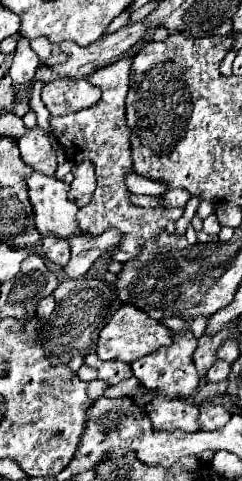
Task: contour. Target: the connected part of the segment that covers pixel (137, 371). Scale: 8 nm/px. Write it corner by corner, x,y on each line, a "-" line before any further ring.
186,330
184,334
176,334
174,342
170,346
158,348
156,352
132,362
132,370
134,376
150,390
156,390
158,396
170,396
170,398
178,398
178,400
186,400
188,396
194,394
194,390
198,388
198,372
192,364
192,352
196,348
196,338
192,336
190,330

